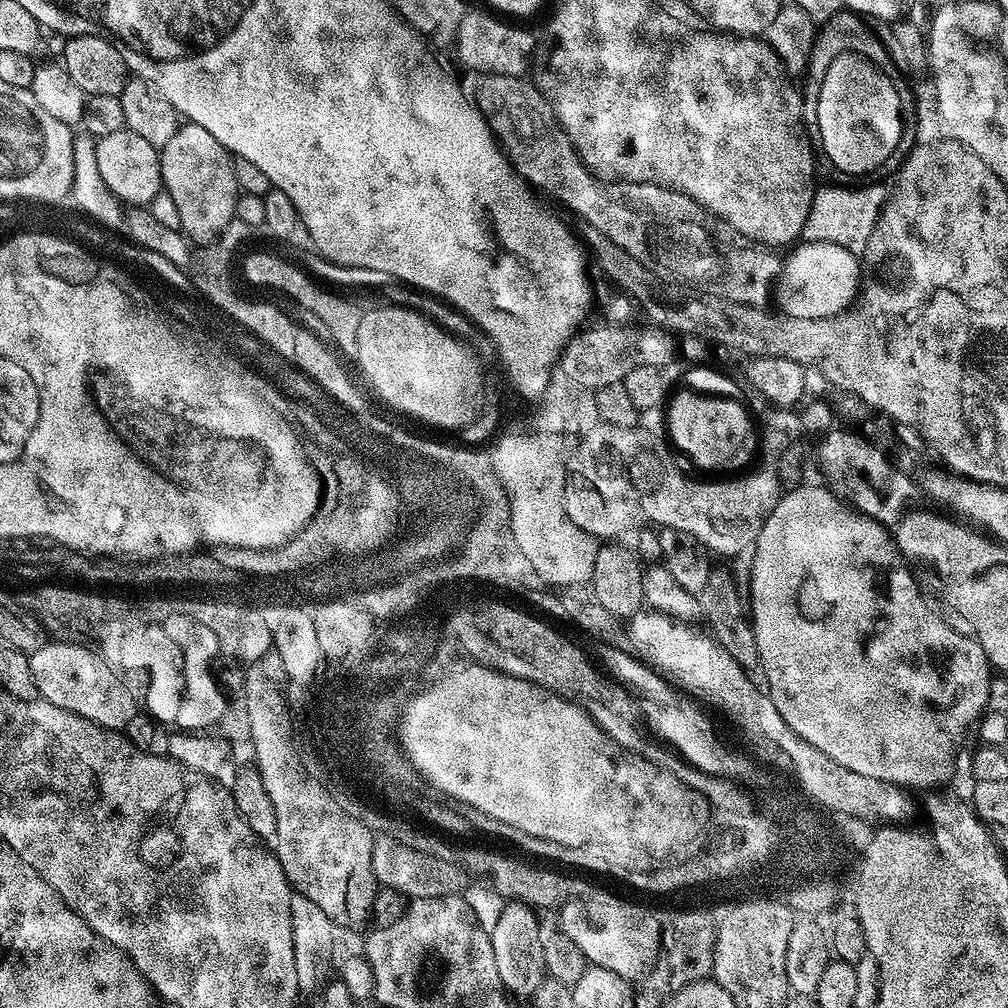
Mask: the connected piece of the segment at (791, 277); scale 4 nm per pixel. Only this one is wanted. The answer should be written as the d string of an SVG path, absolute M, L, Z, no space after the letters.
M830 243L802 244L783 261L778 296L788 318L821 320L846 312L858 300L862 288L862 264L857 253Z

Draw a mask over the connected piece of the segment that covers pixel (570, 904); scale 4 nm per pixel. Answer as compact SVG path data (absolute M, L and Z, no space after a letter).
M600 892L567 901L559 909L558 927L582 950L589 965L597 964L606 970L614 970L618 978L633 982L645 980L654 970L654 962L660 953L660 930L653 916L648 916L632 905L631 899Z

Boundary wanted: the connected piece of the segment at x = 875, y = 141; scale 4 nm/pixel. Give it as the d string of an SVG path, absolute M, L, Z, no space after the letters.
M852 52L842 54L842 58L834 58L834 62L830 62L830 70L826 70L826 82L820 84L818 94L818 126L822 149L838 171L848 176L864 176L875 168L883 169L900 144L903 125L897 81L886 78L886 74L875 68L865 56L856 56Z

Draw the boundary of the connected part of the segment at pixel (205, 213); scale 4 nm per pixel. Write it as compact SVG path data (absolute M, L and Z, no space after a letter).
M191 122L181 123L174 138L159 153L160 182L163 191L174 198L180 231L193 245L213 244L228 223L236 219L236 200L242 195L238 182L234 182L233 157L210 130L202 130L202 126Z

